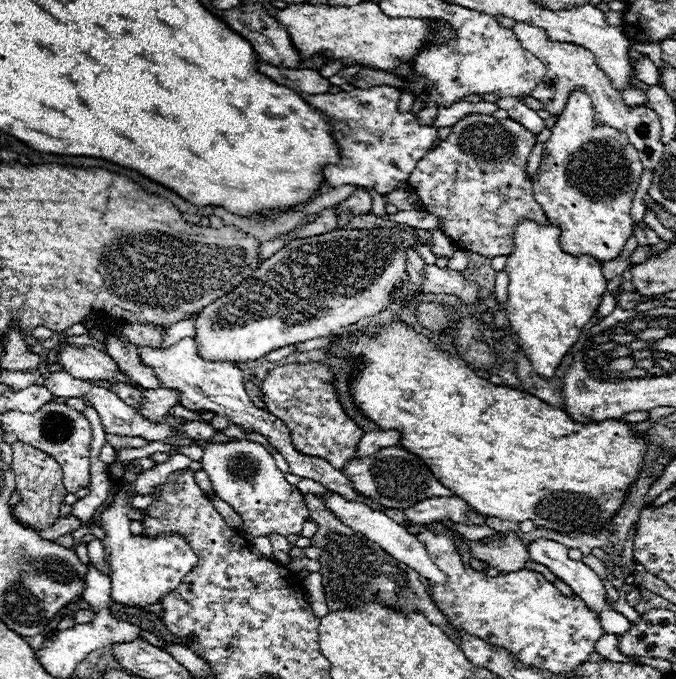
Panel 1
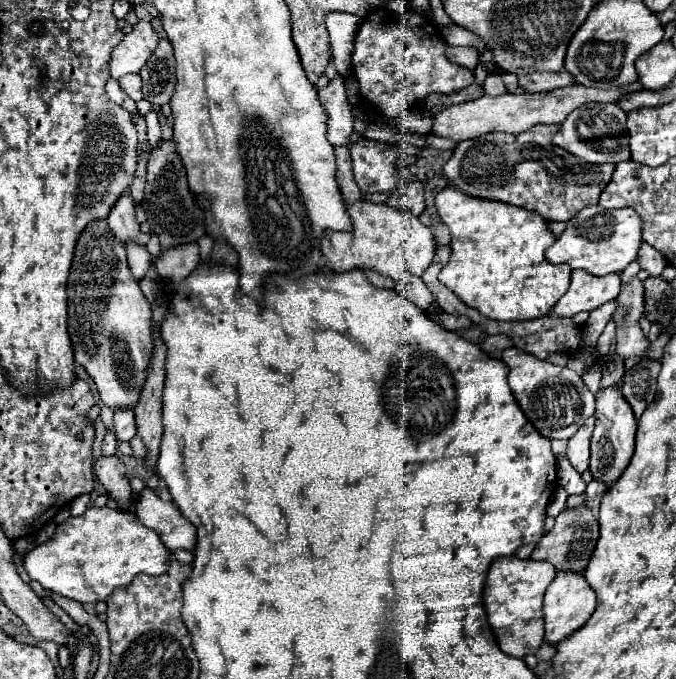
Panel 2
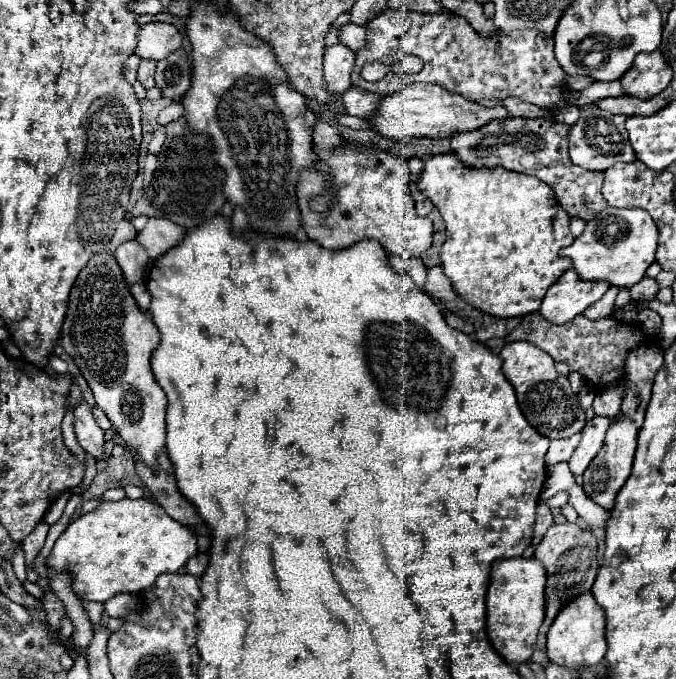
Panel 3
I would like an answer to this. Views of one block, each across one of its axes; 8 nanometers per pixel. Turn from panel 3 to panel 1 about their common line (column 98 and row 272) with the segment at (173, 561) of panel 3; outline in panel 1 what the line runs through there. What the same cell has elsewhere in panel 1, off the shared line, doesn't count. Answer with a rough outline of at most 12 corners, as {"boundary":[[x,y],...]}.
{"boundary":[[522,220],[506,260],[506,312],[550,378],[594,316],[606,278]]}

